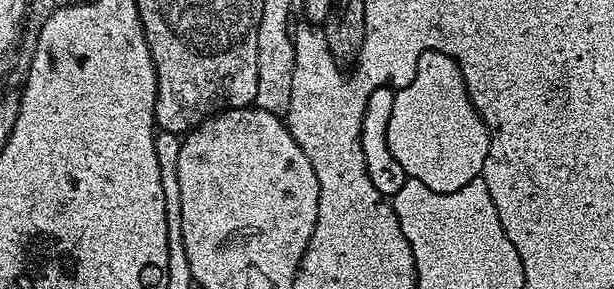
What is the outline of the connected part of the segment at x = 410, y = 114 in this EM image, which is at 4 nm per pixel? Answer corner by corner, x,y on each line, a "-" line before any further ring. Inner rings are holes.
445,54
423,55
416,64
415,74
397,94
392,95
391,118
392,161
404,171
408,178
415,178
426,184
434,192
455,191
459,185
478,179
484,170
484,160
488,156
490,133
473,106
463,75
455,67
455,62
447,60

